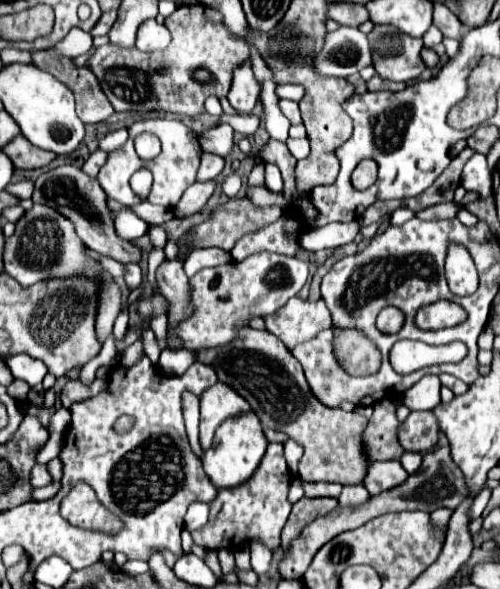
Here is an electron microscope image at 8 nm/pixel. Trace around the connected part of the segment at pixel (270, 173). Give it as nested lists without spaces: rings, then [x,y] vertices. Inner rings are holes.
[[[266,163],[266,185],[270,191],[280,193],[282,191],[282,177],[280,177],[280,169],[274,163]]]

